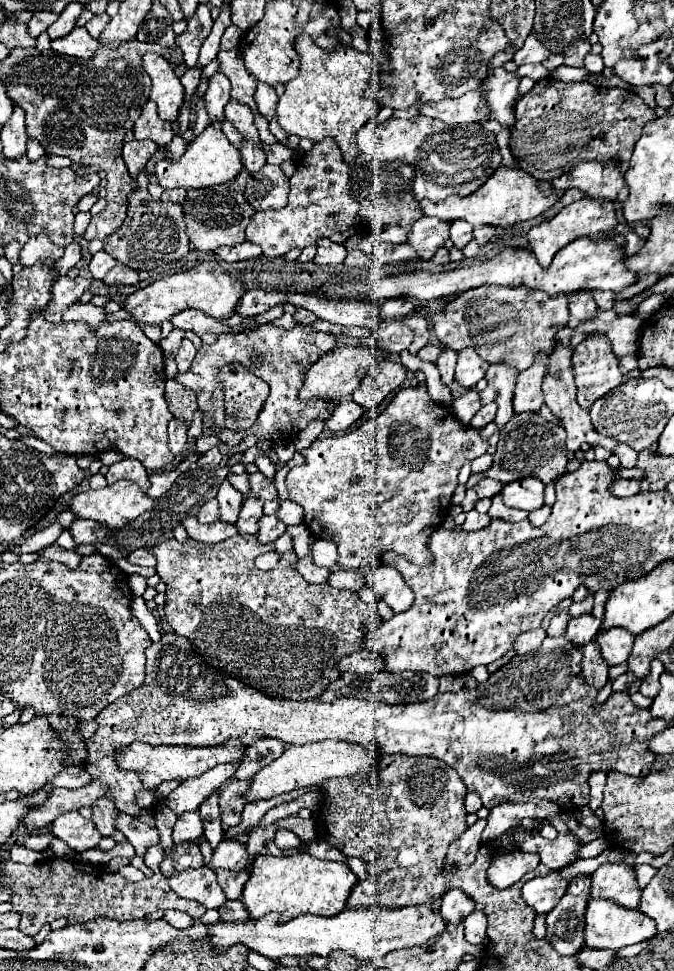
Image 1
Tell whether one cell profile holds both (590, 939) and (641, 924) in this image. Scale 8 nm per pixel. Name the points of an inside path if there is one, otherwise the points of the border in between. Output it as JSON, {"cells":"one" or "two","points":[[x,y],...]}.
{"cells":"one","points":[[617,940]]}

